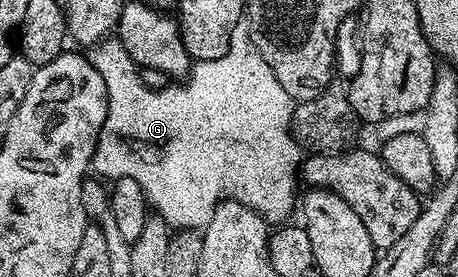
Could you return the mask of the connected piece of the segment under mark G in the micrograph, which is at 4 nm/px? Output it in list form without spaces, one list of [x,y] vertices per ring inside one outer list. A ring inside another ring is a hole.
[[[239,22],[233,29],[233,37],[225,57],[217,57],[213,61],[198,60],[192,66],[185,81],[176,82],[174,85],[161,88],[159,91],[147,88],[143,84],[140,68],[136,67],[135,62],[129,57],[129,53],[125,53],[125,49],[119,44],[118,38],[108,37],[104,39],[94,48],[90,60],[97,69],[97,73],[101,73],[107,90],[107,120],[91,158],[90,170],[94,174],[96,171],[97,174],[104,175],[108,181],[114,181],[120,177],[133,177],[133,181],[137,181],[137,185],[141,185],[141,189],[147,194],[147,202],[153,208],[154,214],[166,221],[168,227],[179,231],[202,232],[203,228],[209,225],[209,221],[215,212],[215,206],[223,202],[224,199],[235,199],[268,221],[283,219],[294,207],[296,210],[295,179],[297,183],[297,176],[301,171],[301,148],[291,133],[293,101],[289,97],[289,93],[285,93],[285,89],[281,89],[281,81],[277,81],[277,77],[273,77],[273,69],[269,69],[269,65],[265,65],[265,57],[261,57],[261,53],[257,53],[257,45],[253,45],[250,35],[247,34],[246,22]]]

